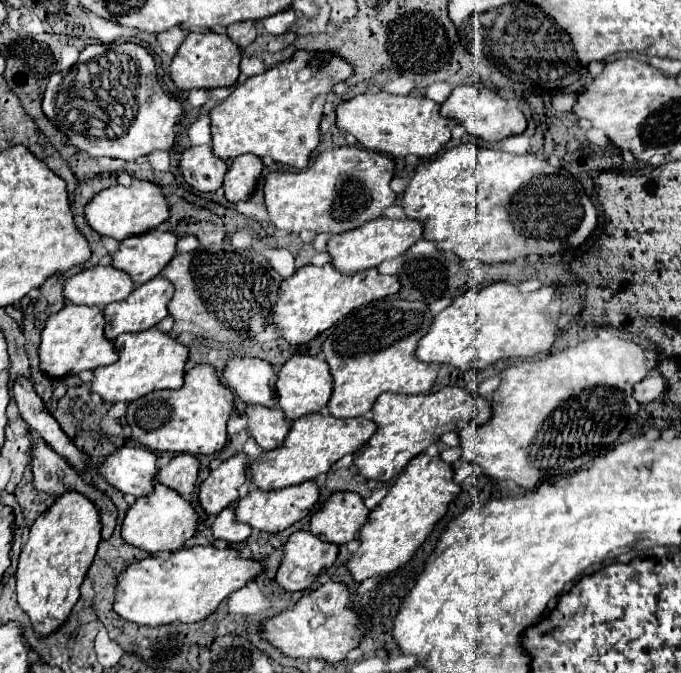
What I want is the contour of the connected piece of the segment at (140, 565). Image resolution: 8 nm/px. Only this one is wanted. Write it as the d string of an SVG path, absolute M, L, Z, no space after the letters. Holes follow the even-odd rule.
M193 546L185 550L171 552L169 558L143 558L129 564L115 586L113 610L135 624L161 626L171 622L199 622L210 616L231 592L243 588L247 580L261 572L259 562L239 558L233 548L211 548ZM209 584L219 584L209 590Z

